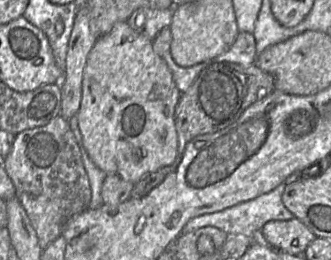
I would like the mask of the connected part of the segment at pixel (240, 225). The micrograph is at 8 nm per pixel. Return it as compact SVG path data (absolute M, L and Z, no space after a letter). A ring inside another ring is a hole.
M283 182L270 192L254 199L222 211L192 218L183 227L181 234L211 226L219 228L227 234L244 234L256 237L267 222L294 218L294 215L282 202L285 186Z

